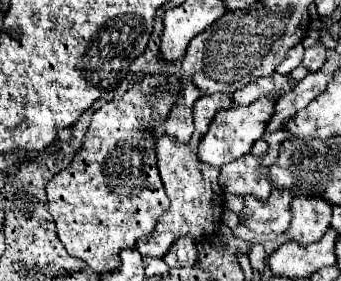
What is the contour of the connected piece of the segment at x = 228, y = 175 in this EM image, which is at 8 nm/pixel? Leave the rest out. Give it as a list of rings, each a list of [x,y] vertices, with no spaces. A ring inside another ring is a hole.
[[[285,129],[265,133],[265,141],[269,145],[265,155],[255,157],[249,153],[243,159],[223,165],[221,175],[219,175],[219,183],[221,183],[223,191],[235,193],[235,195],[253,195],[257,199],[267,199],[273,185],[271,185],[271,179],[267,179],[265,169],[277,161],[281,143],[285,139],[289,139],[289,133]]]

